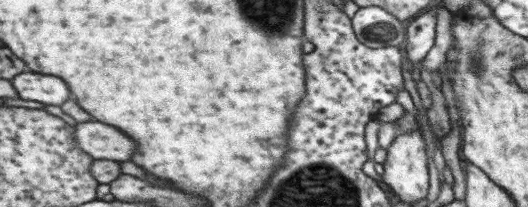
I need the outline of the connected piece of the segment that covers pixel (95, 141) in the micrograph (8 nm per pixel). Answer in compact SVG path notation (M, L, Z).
M97 121L77 123L74 142L93 160L127 161L135 149L135 143L121 131Z

